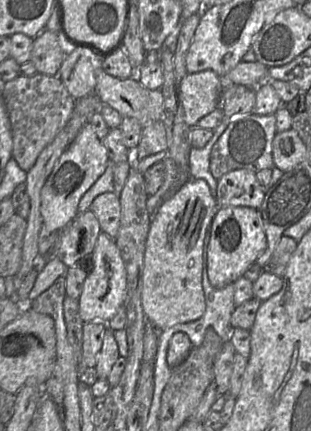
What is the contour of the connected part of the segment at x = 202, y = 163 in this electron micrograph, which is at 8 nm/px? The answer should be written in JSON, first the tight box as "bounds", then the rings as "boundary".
{"bounds":[189,120,231,197],"boundary":[[[231,120],[223,121],[213,130],[212,138],[202,148],[191,147],[189,153],[189,178],[203,179],[216,197],[217,179],[210,172],[210,153],[213,145],[230,124]]]}

